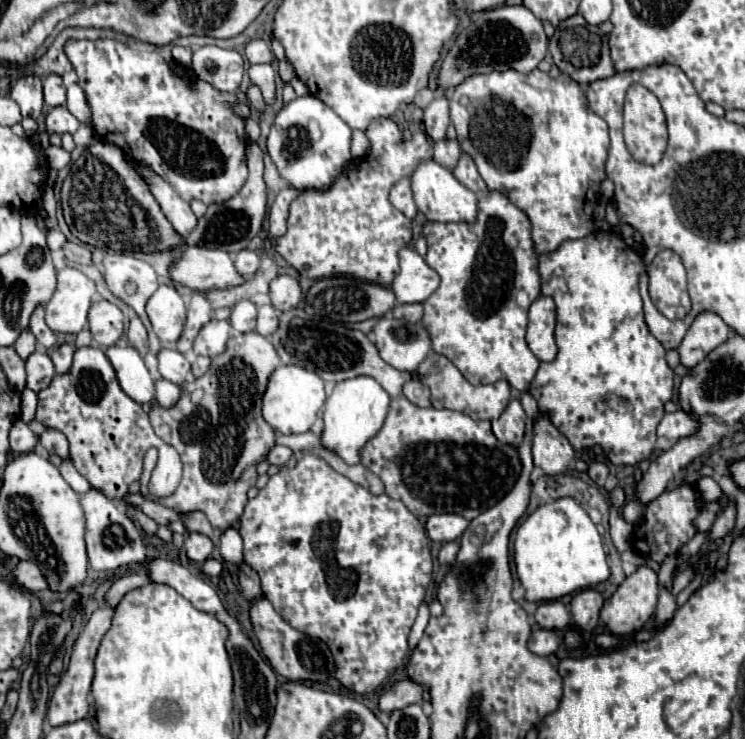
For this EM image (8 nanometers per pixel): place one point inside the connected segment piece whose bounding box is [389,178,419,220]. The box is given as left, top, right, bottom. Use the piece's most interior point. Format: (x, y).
(401, 197)

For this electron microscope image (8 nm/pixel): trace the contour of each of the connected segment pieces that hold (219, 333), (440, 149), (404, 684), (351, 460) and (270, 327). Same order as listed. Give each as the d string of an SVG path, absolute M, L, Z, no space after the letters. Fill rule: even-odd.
M211 318L197 334L193 342L193 350L199 356L215 358L221 352L225 352L225 344L231 338L231 324L227 320Z
M439 140L435 142L435 156L433 160L439 162L441 166L453 170L459 162L459 156L461 156L461 148L459 148L459 142L457 140Z
M403 678L399 682L395 682L381 698L379 698L379 708L383 712L393 712L397 708L421 702L425 692L425 686L411 680L411 678Z
M357 376L339 382L325 404L325 432L321 436L323 444L337 452L347 464L359 464L359 450L381 430L389 400L389 394L371 376Z
M261 306L257 310L257 332L261 336L271 336L277 330L277 316L275 316L275 308L273 306Z

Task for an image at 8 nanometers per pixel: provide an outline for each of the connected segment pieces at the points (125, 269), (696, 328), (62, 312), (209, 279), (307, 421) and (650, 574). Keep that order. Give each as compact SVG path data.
M107 252L103 258L103 276L105 276L107 288L125 304L129 304L137 312L137 316L143 320L143 324L149 330L151 352L157 354L161 350L161 342L151 330L149 318L145 314L147 298L159 288L159 278L155 270L147 262L135 258L133 254Z
M701 312L693 324L689 326L683 342L679 344L681 364L685 368L693 368L699 364L719 342L729 338L729 326L715 312Z
M63 268L57 272L57 288L53 298L45 304L45 320L53 332L77 334L87 326L87 312L95 284L77 268Z
M183 246L177 252L177 262L171 268L171 278L193 290L223 290L229 286L241 286L247 276L235 270L233 258L223 250Z
M279 366L271 378L263 396L263 418L281 434L303 434L311 430L319 410L325 404L325 382L301 366Z
M639 566L631 576L625 578L625 582L617 588L617 592L605 602L601 610L601 620L607 624L607 628L617 636L631 636L639 632L645 622L653 616L657 606L657 594L659 594L659 580L657 572L649 566Z

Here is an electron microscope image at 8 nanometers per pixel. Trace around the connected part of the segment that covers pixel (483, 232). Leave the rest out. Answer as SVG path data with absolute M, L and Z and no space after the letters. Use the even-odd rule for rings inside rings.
M489 192L479 198L477 208L477 220L473 224L423 224L423 236L429 246L425 262L441 276L439 288L423 302L423 326L427 326L427 332L431 334L433 352L447 356L471 384L493 384L503 376L511 388L523 392L529 390L529 384L539 368L539 360L525 342L527 310L541 294L541 276L531 240L531 222L527 214L503 192Z

